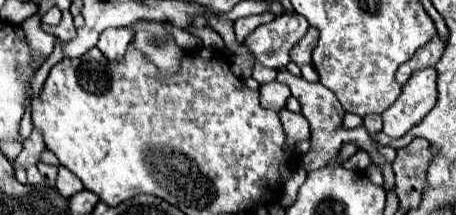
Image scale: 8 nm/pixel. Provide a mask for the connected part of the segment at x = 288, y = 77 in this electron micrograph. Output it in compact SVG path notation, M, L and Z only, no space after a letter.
M279 70L277 74L277 81L286 84L290 90L292 90L292 96L300 102L302 106L302 114L306 116L306 120L310 122L310 132L312 132L312 144L316 146L310 146L310 152L306 156L302 156L302 168L304 170L318 170L326 164L330 164L332 160L338 158L342 146L347 143L353 142L357 144L360 149L367 151L372 159L372 162L382 167L384 176L384 189L386 192L394 189L395 179L392 170L392 164L386 161L386 159L379 154L377 150L377 144L367 133L366 129L345 129L342 127L342 104L338 102L338 98L334 96L334 92L330 92L326 86L322 86L320 82L308 82L304 78L296 78L292 76L288 70Z

